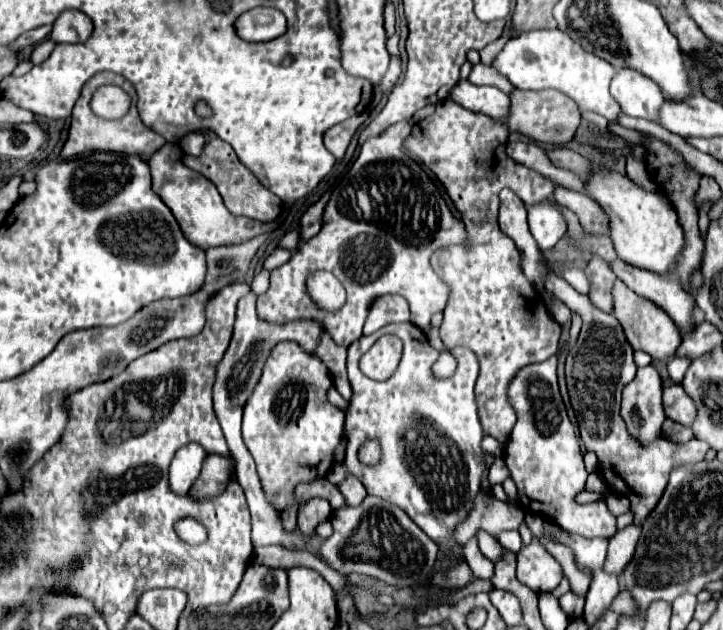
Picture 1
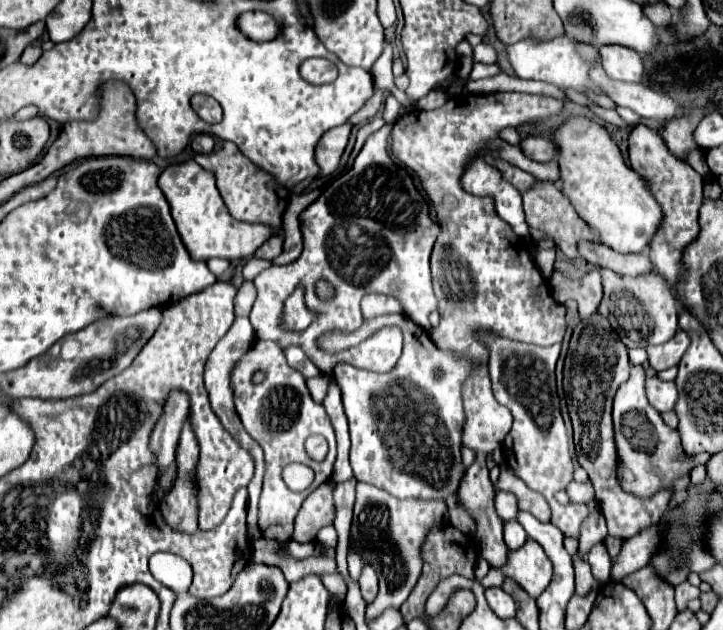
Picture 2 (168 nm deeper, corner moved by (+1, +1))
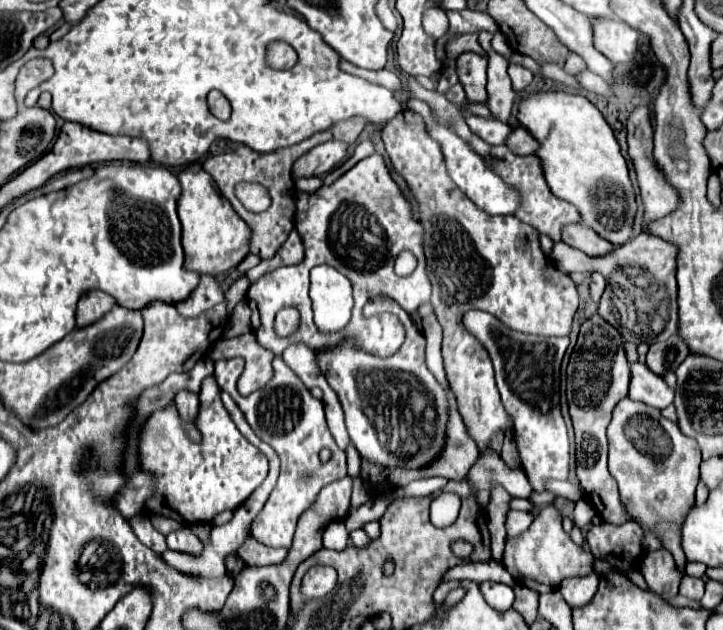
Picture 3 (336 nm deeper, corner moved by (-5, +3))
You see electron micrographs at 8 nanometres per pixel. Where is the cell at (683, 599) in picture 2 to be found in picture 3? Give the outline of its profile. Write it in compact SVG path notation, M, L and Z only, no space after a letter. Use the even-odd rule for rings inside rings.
M684 575L682 583L680 583L680 595L688 597L688 599L696 599L696 601L700 601L702 595L704 595L704 581L698 579L698 577Z

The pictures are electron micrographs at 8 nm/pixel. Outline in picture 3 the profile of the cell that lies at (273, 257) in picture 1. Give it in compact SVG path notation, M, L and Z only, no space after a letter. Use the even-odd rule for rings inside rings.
M240 277L238 281L234 281L232 285L230 285L230 289L226 291L226 299L228 301L232 301L232 303L238 303L238 301L242 301L242 297L246 295L246 285L248 285L248 281L246 281L246 277Z

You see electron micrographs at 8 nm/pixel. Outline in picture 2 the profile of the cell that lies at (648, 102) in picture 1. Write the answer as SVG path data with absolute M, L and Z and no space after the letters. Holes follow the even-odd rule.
M606 45L600 47L600 55L602 67L608 77L626 83L642 83L644 63L636 51L620 45Z

